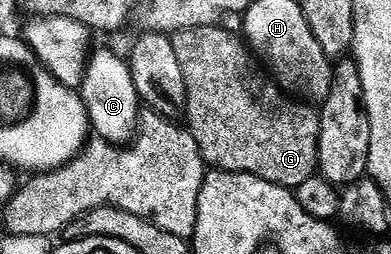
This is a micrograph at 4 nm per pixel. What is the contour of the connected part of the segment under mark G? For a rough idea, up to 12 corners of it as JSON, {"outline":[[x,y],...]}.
{"outline":[[221,25],[172,36],[210,168],[296,189],[318,108]]}

